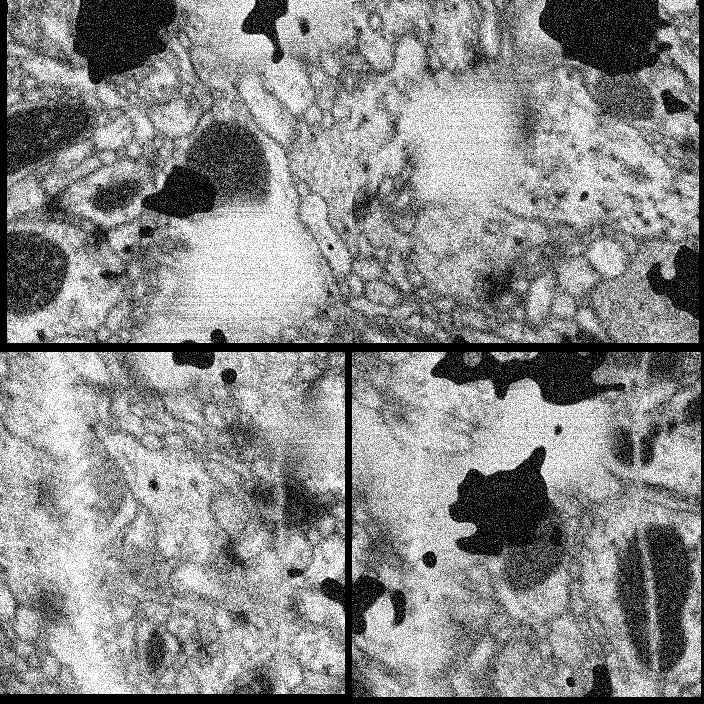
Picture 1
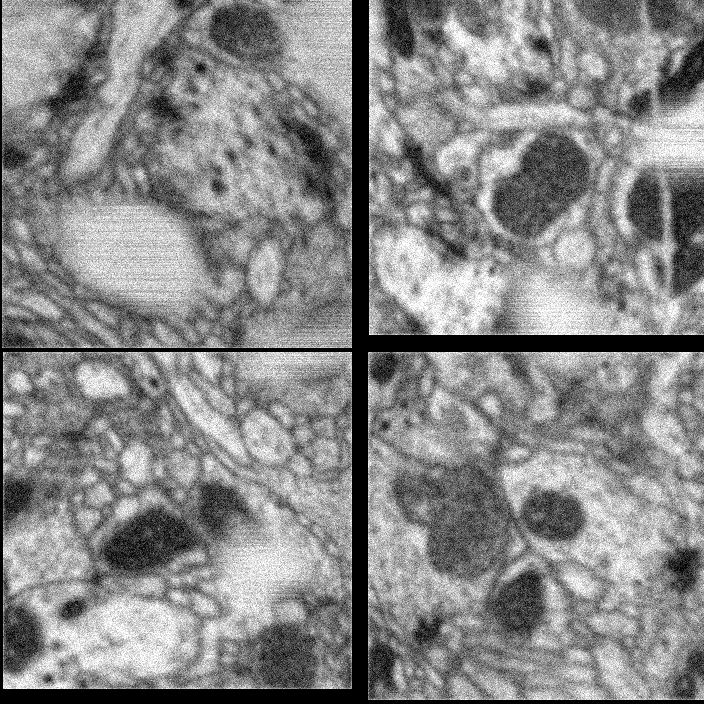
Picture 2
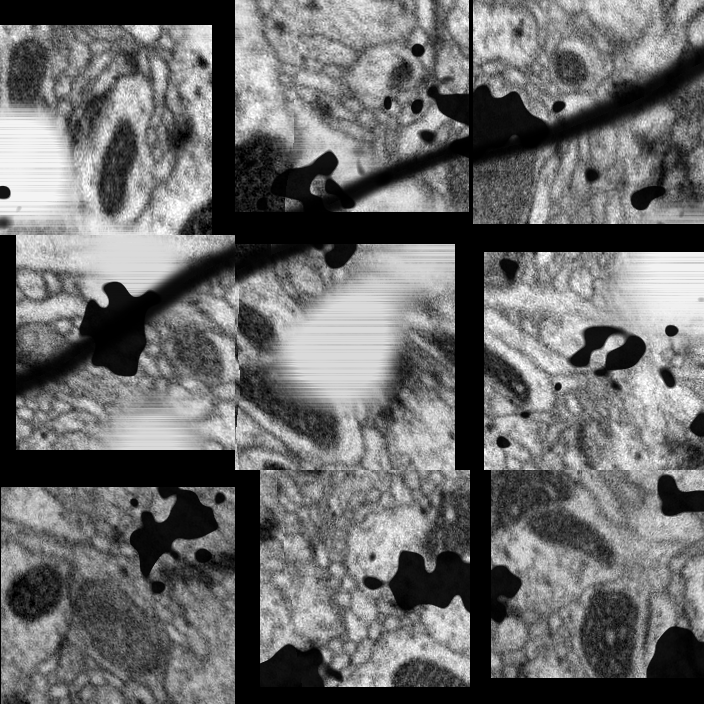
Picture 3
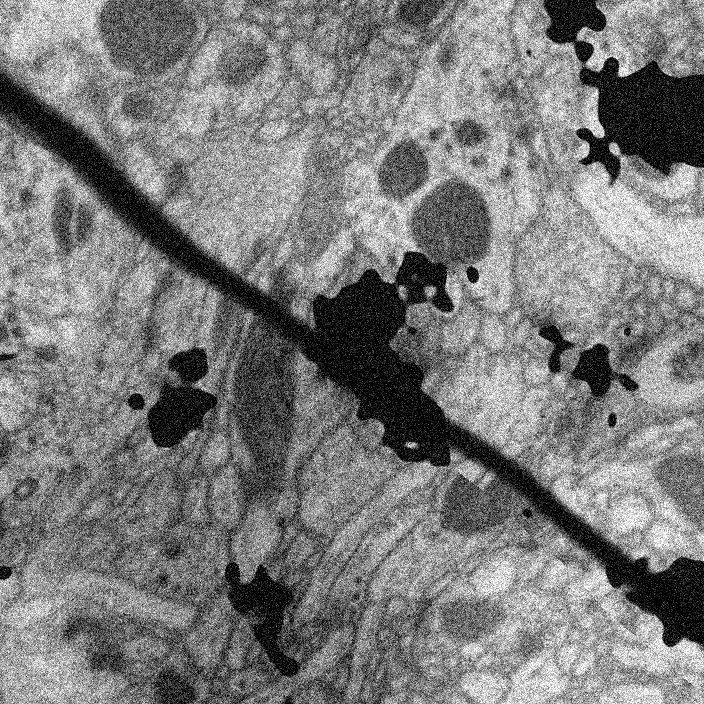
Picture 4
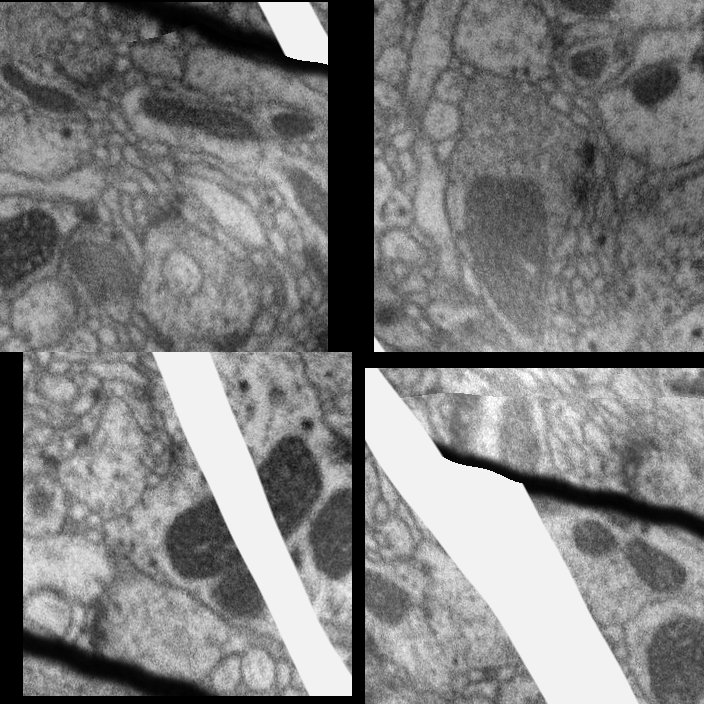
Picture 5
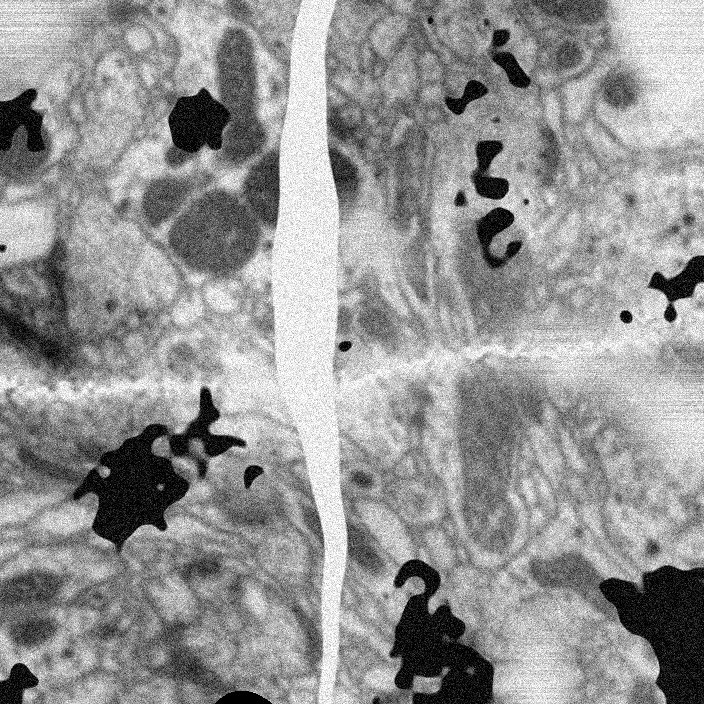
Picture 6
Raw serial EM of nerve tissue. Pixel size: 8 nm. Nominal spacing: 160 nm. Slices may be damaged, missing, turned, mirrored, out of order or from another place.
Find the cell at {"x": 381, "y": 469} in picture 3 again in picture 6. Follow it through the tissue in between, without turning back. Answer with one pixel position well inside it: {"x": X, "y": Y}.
{"x": 435, "y": 540}

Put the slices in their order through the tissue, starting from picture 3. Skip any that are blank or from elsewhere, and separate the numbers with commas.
3, 5, 6, 4, 1, 2

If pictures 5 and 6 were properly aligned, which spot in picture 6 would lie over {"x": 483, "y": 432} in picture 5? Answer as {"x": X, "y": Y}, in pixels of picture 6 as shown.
{"x": 457, "y": 420}

